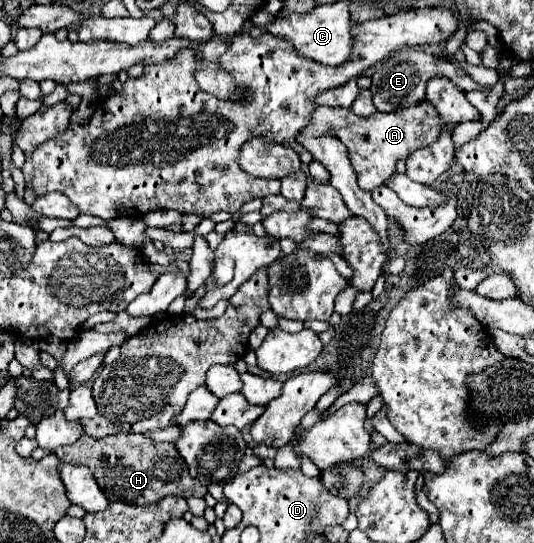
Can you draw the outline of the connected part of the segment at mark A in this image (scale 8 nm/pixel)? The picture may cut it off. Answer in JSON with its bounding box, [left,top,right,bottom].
[301,102,443,192]

